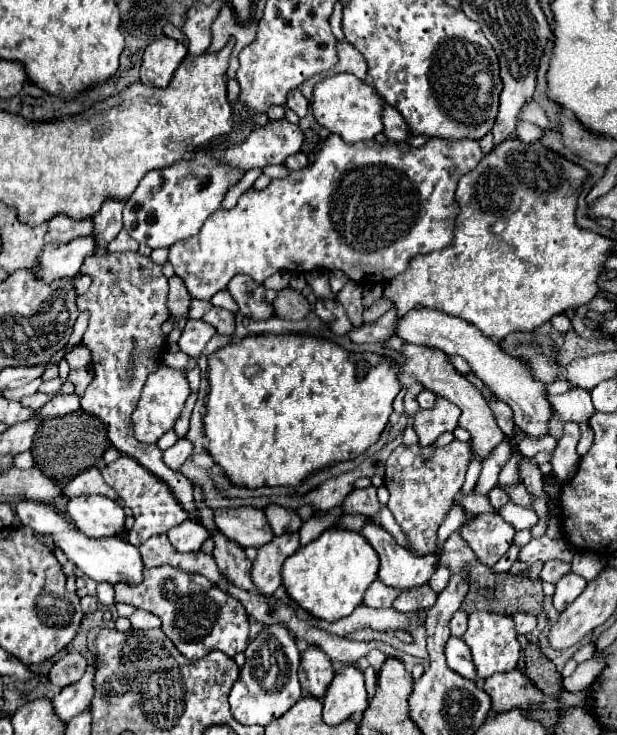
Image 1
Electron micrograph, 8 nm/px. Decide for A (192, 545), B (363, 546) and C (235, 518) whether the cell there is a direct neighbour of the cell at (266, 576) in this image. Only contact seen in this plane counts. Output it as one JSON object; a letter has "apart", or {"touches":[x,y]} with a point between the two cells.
{"A":"apart","B":{"touches":[284,561]},"C":{"touches":[267,543]}}

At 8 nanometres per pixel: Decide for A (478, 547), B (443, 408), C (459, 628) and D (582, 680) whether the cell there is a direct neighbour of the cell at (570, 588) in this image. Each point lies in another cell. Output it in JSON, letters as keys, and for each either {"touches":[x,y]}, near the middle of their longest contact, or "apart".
{"A":"apart","B":"apart","C":"apart","D":"apart"}

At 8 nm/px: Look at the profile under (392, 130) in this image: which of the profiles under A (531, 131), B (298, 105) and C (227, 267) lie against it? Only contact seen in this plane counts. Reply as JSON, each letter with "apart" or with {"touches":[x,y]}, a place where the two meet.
{"A":"apart","B":"apart","C":{"touches":[396,141]}}

